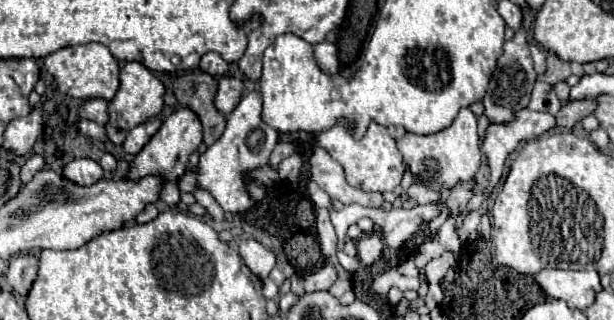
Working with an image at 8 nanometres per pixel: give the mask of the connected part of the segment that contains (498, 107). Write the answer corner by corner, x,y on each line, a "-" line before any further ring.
521,25
513,39
505,41
503,45
503,53
497,59
497,67
491,75
487,93
483,97
483,105
485,105
485,115
489,119
489,123
511,123
515,119
515,113
525,109
529,105
531,99
531,91
537,79
537,73
533,71
533,59
531,59
531,51
529,51
529,41
527,41
529,33
527,29

